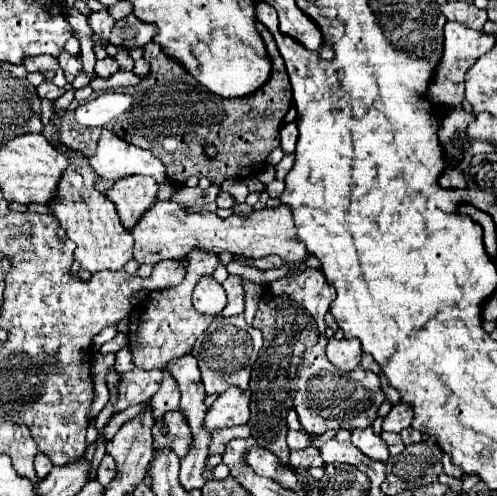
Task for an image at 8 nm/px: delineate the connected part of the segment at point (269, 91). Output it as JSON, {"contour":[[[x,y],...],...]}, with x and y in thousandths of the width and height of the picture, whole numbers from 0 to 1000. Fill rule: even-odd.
{"contour":[[[519,46],[523,71],[531,71],[531,91],[547,119],[547,155],[515,188],[487,200],[447,200],[406,175],[386,151],[330,107],[302,123],[302,147],[266,175],[270,212],[262,220],[262,240],[249,232],[217,252],[221,264],[249,276],[249,284],[298,300],[334,333],[334,353],[342,365],[370,373],[378,357],[414,357],[431,373],[463,357],[511,357],[535,337],[539,313],[563,292],[563,248],[579,220],[588,216],[588,175],[571,123],[555,99],[555,83],[543,63]],[[410,288],[427,288],[439,300],[435,321],[410,313]]]}

